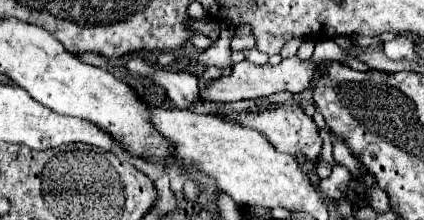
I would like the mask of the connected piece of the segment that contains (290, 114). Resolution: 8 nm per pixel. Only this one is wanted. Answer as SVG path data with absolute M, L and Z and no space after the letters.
M274 106L274 108L266 108L262 112L242 112L242 114L234 114L228 116L234 118L234 122L238 124L246 124L254 130L260 130L264 136L268 136L268 140L278 146L280 152L290 152L290 154L304 154L304 158L318 162L320 158L320 148L322 148L322 138L318 134L318 126L314 124L314 120L302 110L302 108L292 108L292 106Z

